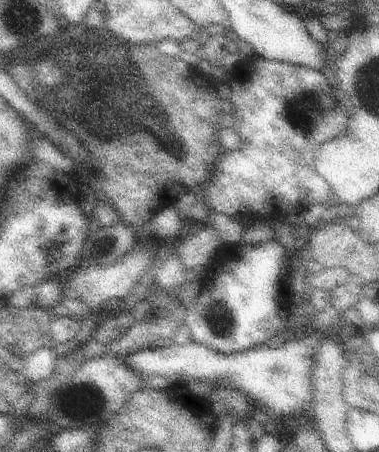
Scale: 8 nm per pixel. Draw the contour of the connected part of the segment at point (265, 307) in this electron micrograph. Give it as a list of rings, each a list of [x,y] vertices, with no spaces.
[[[277,239],[263,243],[261,247],[249,245],[221,245],[215,253],[215,259],[201,271],[201,291],[195,297],[193,305],[185,309],[185,325],[191,331],[191,341],[209,345],[223,355],[235,355],[249,351],[253,347],[269,345],[273,335],[285,327],[287,309],[291,307],[291,287],[293,287],[293,269],[289,267],[289,255]]]

